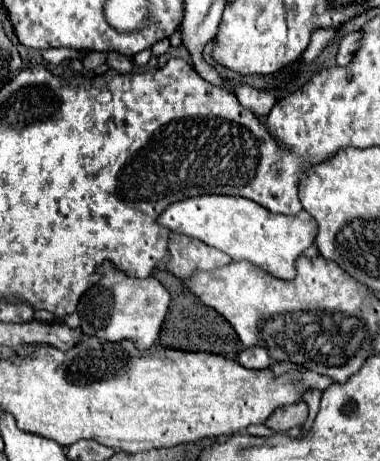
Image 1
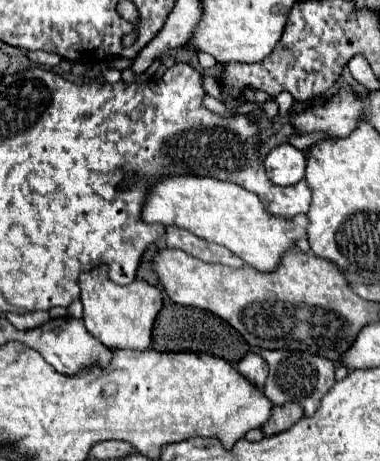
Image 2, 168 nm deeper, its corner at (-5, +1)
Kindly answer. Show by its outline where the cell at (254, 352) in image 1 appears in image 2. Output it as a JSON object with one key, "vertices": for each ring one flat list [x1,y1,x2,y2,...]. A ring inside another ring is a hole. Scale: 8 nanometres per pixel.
{"vertices":[[248,352,246,358,236,366,240,370,240,374,244,374,250,382,254,382,256,386,264,386,268,370,266,370,266,360,262,360,260,354,256,352]]}

